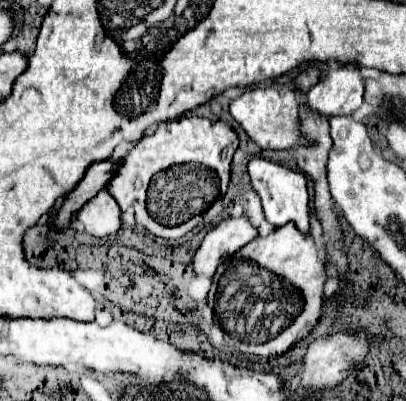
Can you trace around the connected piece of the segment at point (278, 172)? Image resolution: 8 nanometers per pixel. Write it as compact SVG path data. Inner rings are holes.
M254 158L248 164L248 172L250 172L250 180L252 180L254 190L258 192L260 200L262 200L266 220L274 228L284 226L288 222L294 222L296 228L302 234L310 234L310 206L308 206L310 196L308 196L308 190L306 190L304 174L296 172L296 170L290 170L290 168L284 168L280 164L268 162L264 158Z

